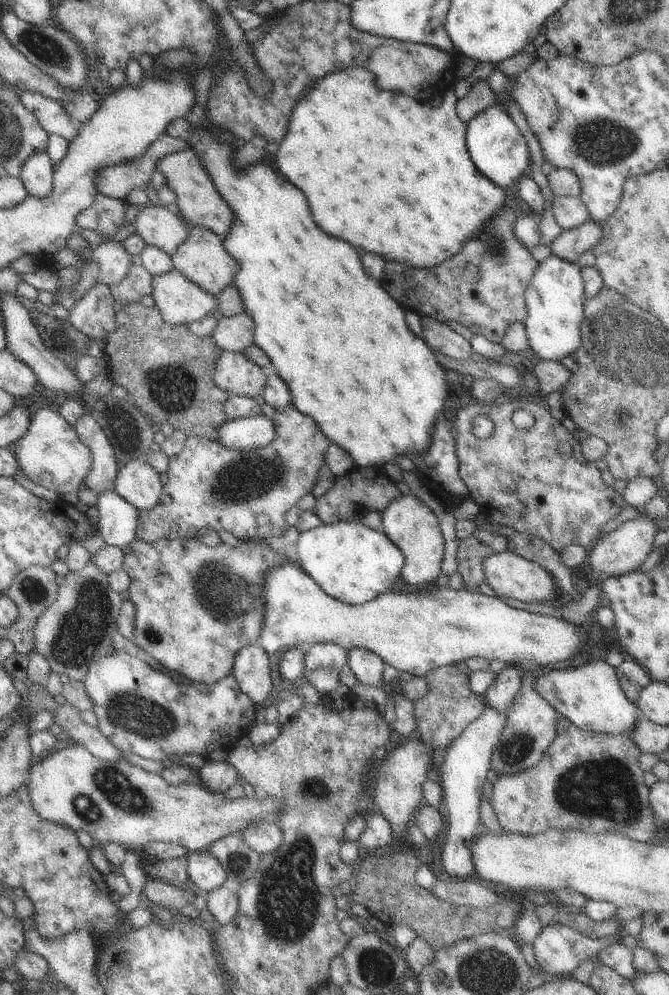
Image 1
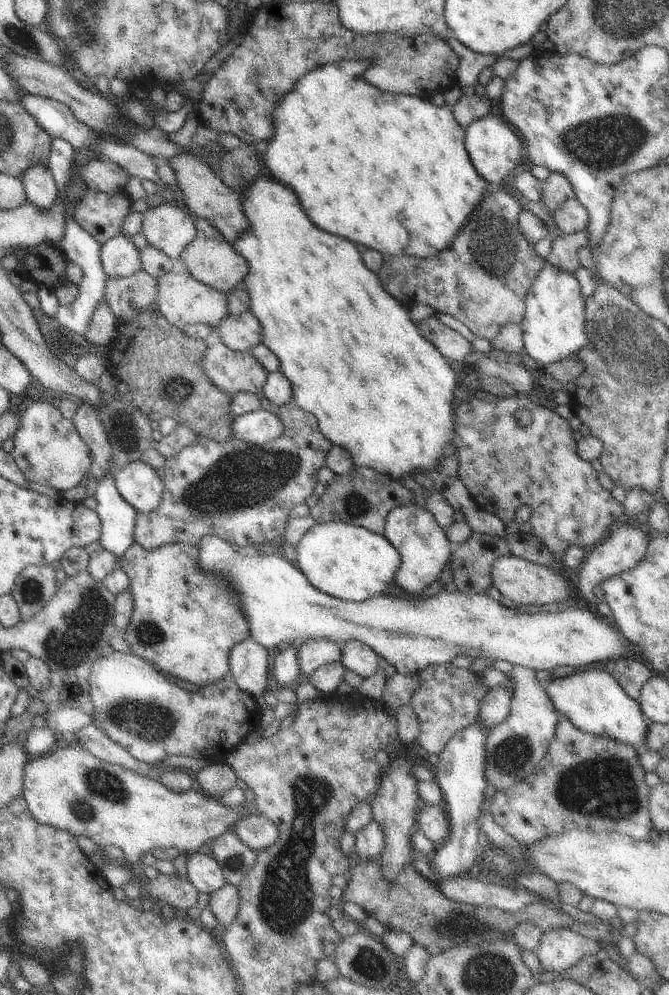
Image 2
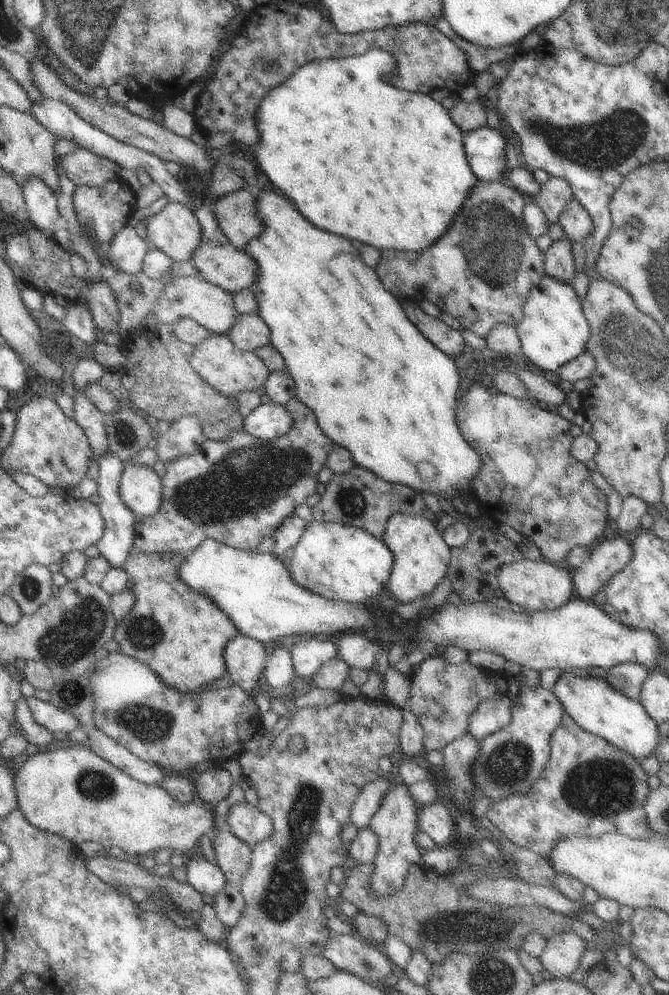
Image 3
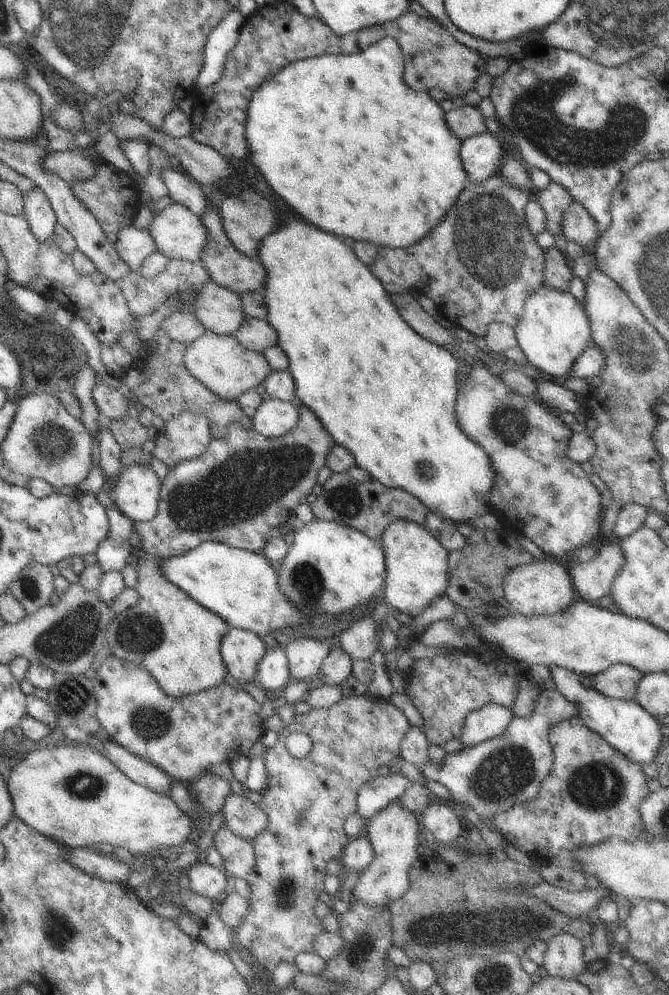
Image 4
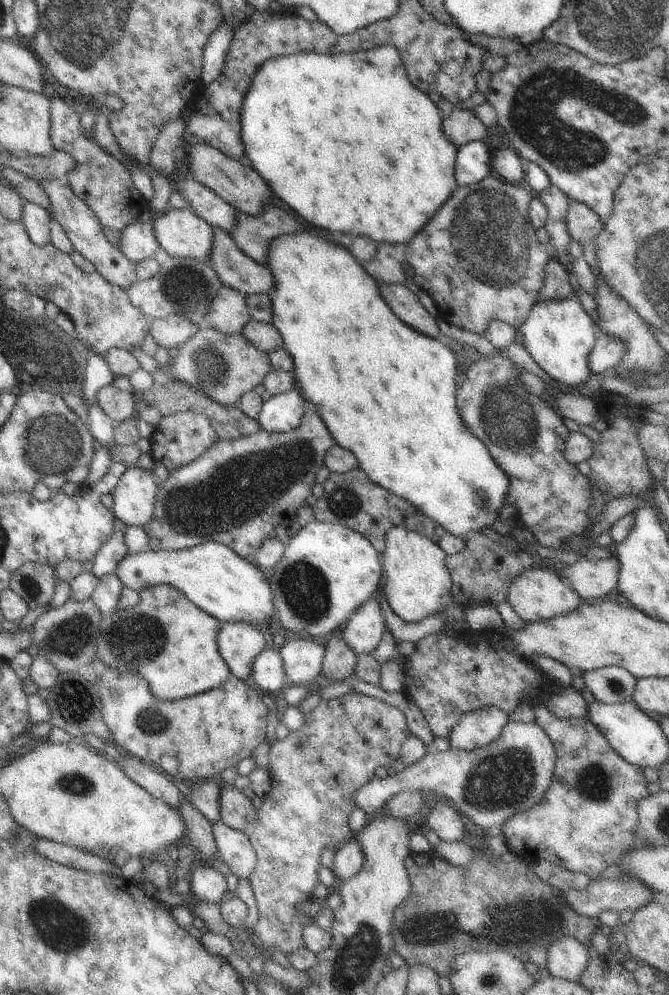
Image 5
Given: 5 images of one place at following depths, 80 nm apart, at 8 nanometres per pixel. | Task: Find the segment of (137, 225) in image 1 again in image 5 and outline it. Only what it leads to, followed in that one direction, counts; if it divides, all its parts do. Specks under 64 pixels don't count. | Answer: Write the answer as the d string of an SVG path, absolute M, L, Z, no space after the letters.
M190 207L170 208L153 225L162 255L208 260L214 238L213 228Z

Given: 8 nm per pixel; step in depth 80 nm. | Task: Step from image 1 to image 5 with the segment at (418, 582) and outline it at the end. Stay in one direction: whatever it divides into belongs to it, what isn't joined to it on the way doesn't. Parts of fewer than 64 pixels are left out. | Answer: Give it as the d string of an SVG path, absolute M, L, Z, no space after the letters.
M398 525L392 527L385 536L385 547L382 552L384 569L384 581L382 582L383 593L390 608L404 622L419 623L431 614L446 610L452 604L450 596L453 580L446 568L447 554L440 548L439 543L432 541L432 538L419 535L418 532L411 531L405 526Z

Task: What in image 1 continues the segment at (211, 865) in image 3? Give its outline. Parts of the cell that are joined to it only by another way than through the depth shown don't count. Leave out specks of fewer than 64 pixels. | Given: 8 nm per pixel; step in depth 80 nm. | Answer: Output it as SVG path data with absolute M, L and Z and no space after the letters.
M196 851L190 853L188 857L190 880L202 892L212 892L214 889L220 888L227 880L220 861L208 851Z

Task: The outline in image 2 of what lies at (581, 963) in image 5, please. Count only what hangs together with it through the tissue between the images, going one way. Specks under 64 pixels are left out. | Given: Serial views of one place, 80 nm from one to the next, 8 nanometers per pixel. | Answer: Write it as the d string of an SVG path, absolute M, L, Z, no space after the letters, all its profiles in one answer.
M555 928L543 932L536 954L541 969L563 973L597 949L596 940L569 928Z

